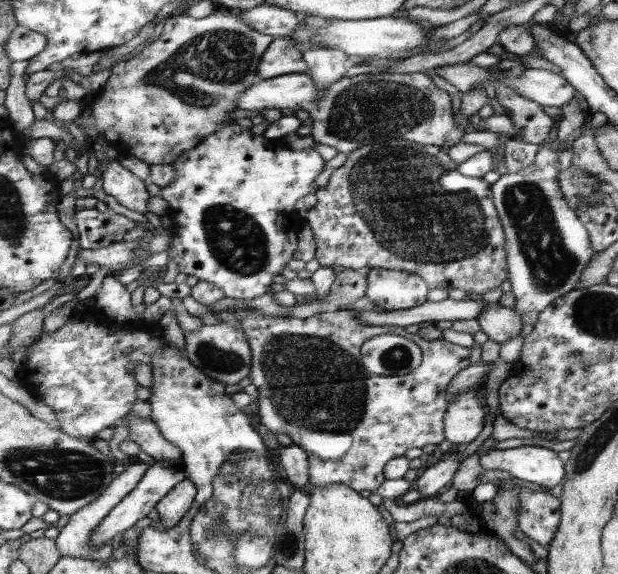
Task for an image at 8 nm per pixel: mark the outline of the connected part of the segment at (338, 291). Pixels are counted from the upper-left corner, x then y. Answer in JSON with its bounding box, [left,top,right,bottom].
[288,267,368,319]

